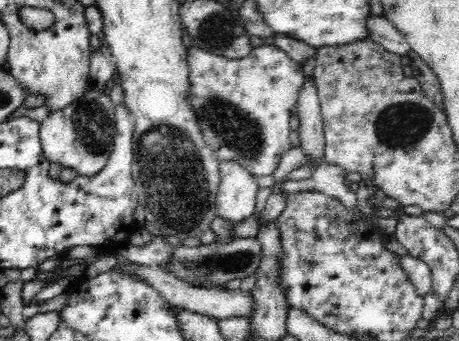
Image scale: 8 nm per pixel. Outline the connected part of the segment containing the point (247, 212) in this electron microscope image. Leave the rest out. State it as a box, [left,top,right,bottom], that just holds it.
[216,162,259,225]

